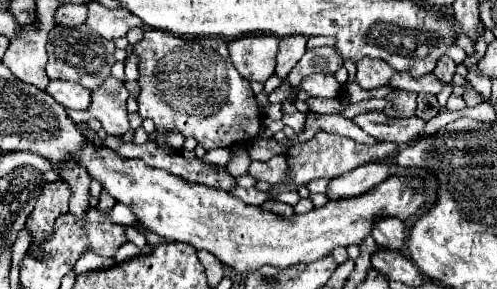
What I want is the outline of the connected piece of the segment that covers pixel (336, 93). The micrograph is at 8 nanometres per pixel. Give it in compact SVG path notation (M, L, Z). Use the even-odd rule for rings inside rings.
M310 75L306 77L298 89L308 91L308 95L316 98L330 98L340 97L344 91L344 85L336 81L334 75Z

